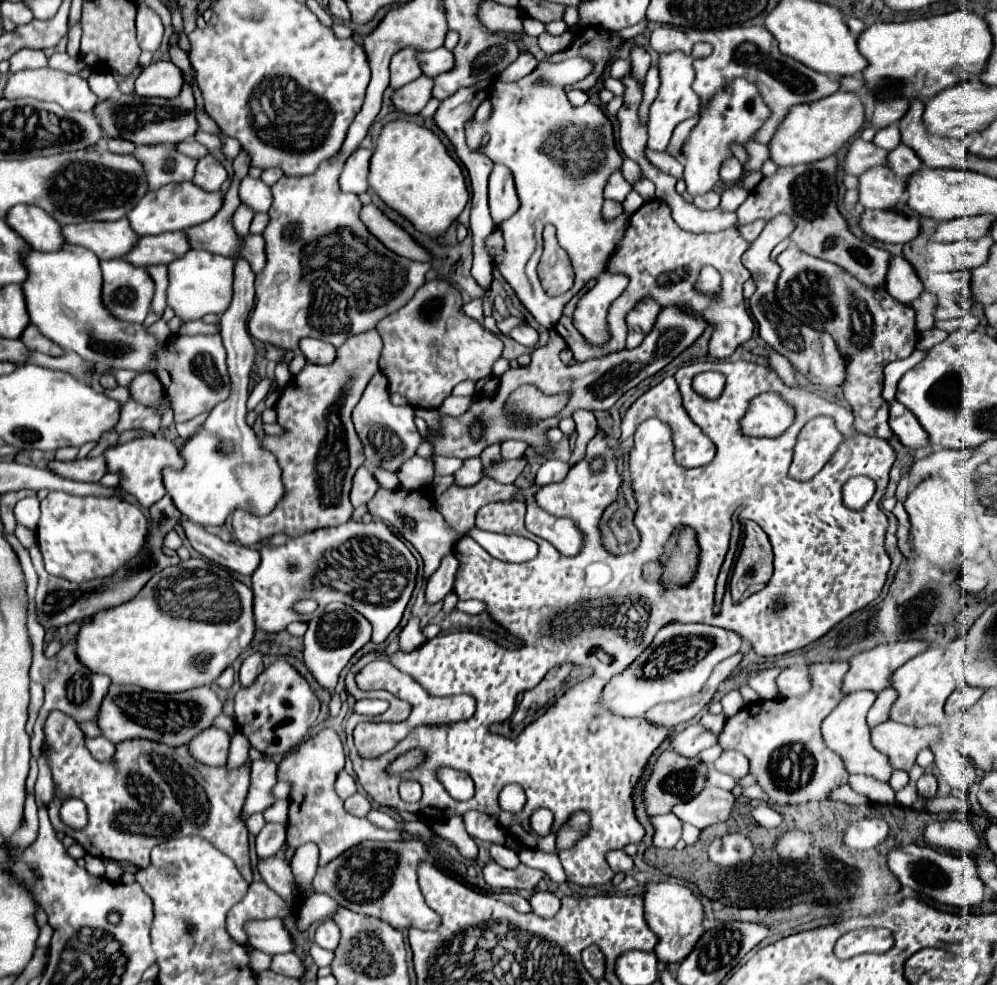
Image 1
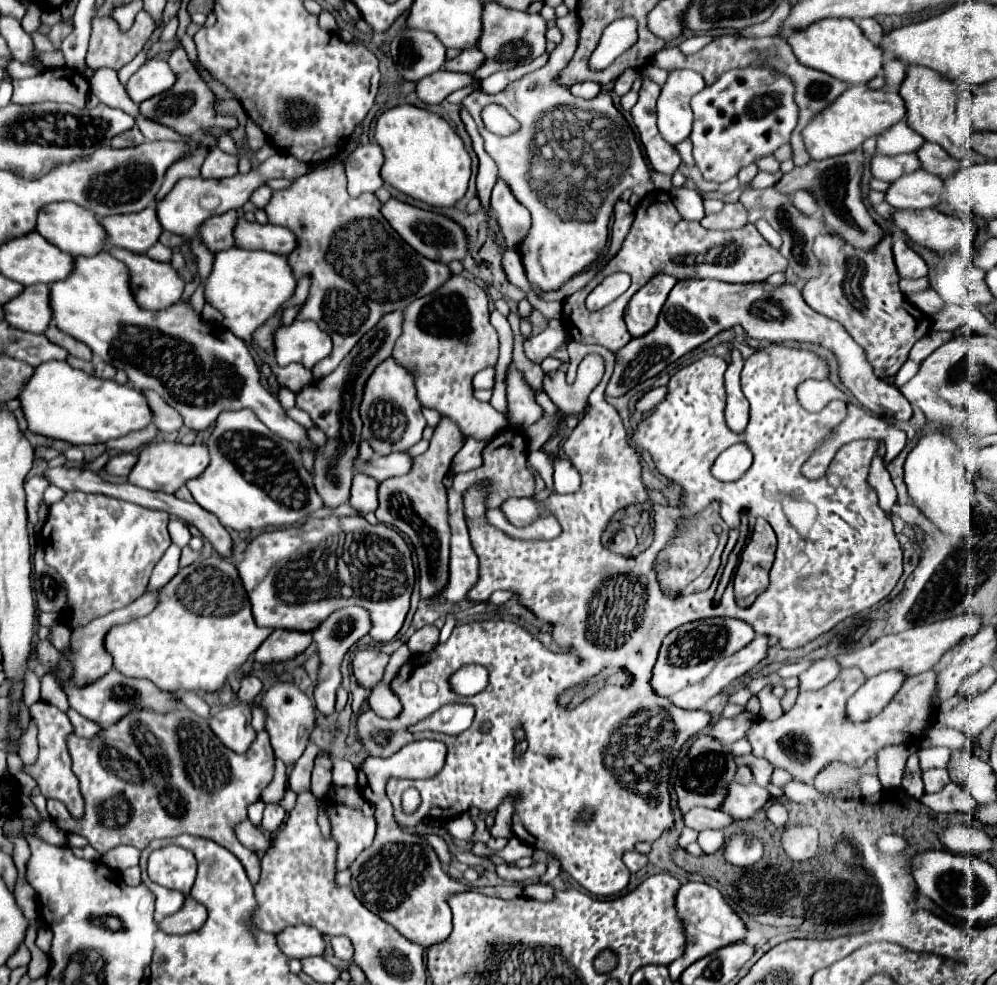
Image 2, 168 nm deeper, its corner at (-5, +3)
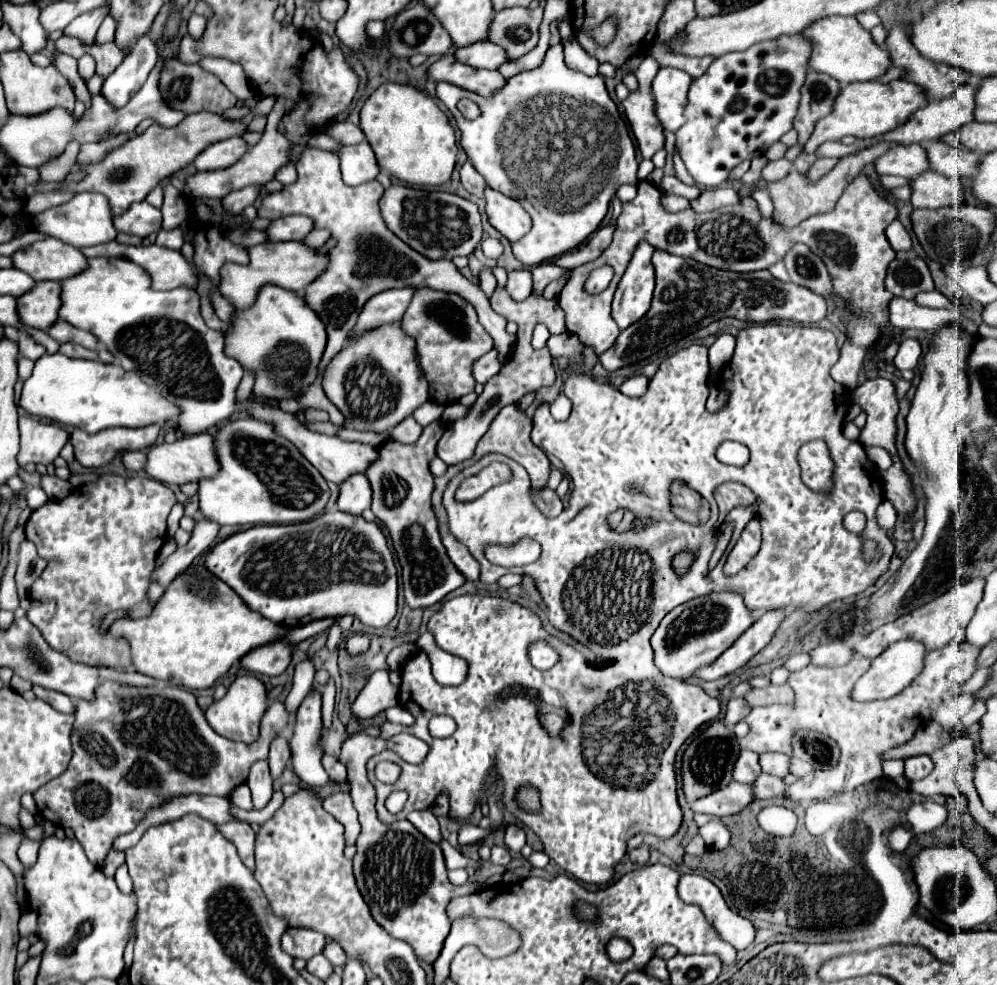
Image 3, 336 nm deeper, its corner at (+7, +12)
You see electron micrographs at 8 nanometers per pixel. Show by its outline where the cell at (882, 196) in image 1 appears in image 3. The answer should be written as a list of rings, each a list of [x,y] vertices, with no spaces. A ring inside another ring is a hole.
[[[928,171],[916,179],[910,179],[914,189],[910,203],[916,209],[940,209],[946,205],[964,203],[964,185],[956,177],[944,177]]]

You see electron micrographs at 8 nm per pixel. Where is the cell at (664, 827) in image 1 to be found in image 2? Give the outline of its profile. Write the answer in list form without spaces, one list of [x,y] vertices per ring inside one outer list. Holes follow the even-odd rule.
[[[692,808],[690,812],[684,814],[684,826],[700,832],[706,828],[724,828],[732,824],[734,820],[728,818],[720,810],[708,810],[708,808]]]

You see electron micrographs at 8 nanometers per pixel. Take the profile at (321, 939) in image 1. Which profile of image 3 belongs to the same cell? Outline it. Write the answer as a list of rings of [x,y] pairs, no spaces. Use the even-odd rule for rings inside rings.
[[[328,941],[326,949],[324,949],[324,957],[326,957],[334,967],[336,967],[336,965],[344,967],[344,963],[346,963],[346,953],[344,953],[344,949],[342,949],[336,941]]]

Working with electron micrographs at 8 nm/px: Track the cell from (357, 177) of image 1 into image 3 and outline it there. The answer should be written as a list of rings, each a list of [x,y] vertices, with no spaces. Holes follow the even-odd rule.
[[[362,141],[360,145],[342,147],[342,151],[338,151],[338,157],[342,179],[346,185],[360,185],[364,181],[372,181],[380,173],[376,155],[368,141]]]

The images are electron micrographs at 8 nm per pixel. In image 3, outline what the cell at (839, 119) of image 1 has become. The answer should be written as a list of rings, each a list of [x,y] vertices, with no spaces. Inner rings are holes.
[[[904,79],[892,81],[892,83],[868,81],[868,83],[846,85],[840,91],[840,95],[836,97],[834,111],[816,123],[816,129],[803,150],[806,153],[814,153],[820,143],[840,141],[844,135],[854,135],[856,139],[862,139],[862,141],[880,137],[880,135],[904,125],[910,119],[910,115],[916,109],[922,109],[926,103],[928,103],[928,97],[926,97],[924,89],[920,85],[904,81]]]

